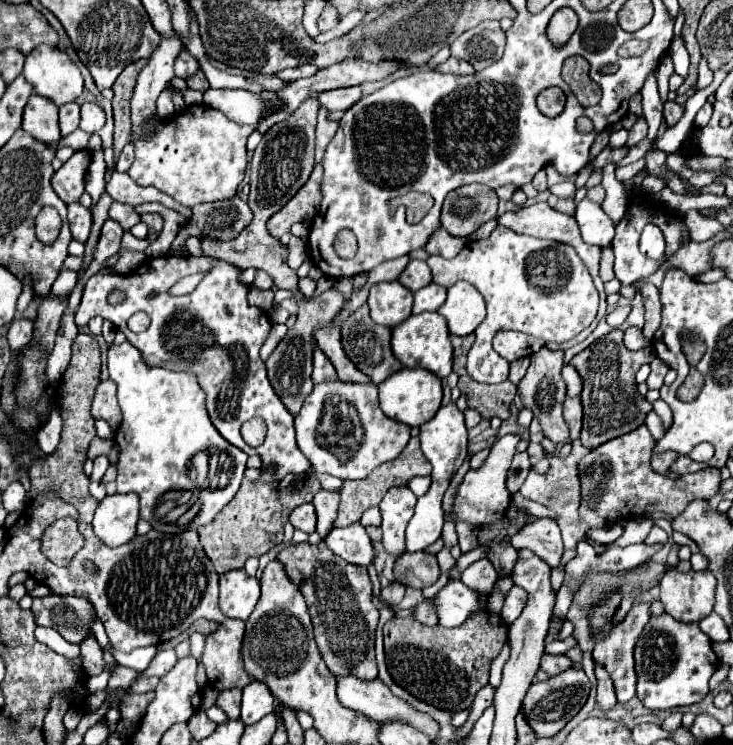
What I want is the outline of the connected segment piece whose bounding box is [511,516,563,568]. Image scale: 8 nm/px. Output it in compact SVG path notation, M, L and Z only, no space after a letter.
M535 518L533 524L525 524L513 538L511 544L517 550L531 550L549 566L559 566L561 554L563 554L563 542L561 542L561 530L557 526L555 518Z

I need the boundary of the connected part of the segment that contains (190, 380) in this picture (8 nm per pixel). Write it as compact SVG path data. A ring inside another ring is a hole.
M131 344L109 346L109 376L117 384L117 398L123 410L123 422L115 432L115 442L119 444L119 474L116 477L118 493L135 492L141 498L141 518L147 520L155 530L161 532L181 532L177 524L165 524L155 516L155 508L161 496L169 490L177 490L185 480L189 480L189 460L199 450L225 450L235 460L235 470L231 476L223 476L219 492L201 498L201 518L195 518L195 528L209 524L217 512L235 496L243 480L247 454L229 446L205 410L205 392L197 386L197 376L189 372L167 370L161 366L149 366L141 352Z

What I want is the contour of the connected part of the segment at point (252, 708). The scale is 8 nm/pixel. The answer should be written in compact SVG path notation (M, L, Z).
M253 680L249 686L243 688L243 700L241 700L241 720L245 724L255 724L263 716L271 714L275 710L275 698L263 682Z

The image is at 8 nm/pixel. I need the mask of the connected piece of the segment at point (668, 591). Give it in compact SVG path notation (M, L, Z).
M669 568L661 578L661 596L667 614L679 622L699 622L713 610L715 598L715 578L713 572L687 572L681 574L675 568Z

